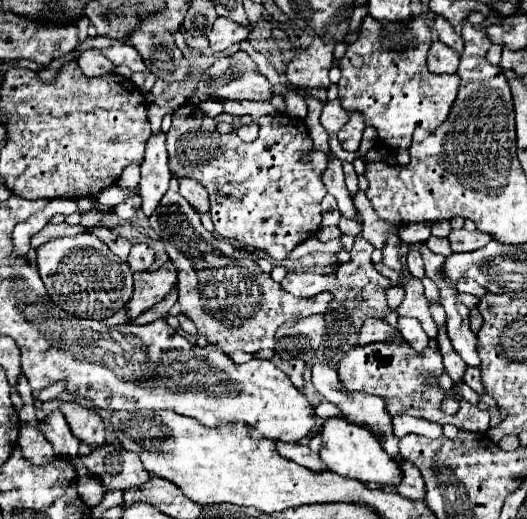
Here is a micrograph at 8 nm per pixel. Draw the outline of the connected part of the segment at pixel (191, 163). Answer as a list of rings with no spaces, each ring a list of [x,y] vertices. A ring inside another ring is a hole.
[[[185,103],[173,113],[173,125],[167,131],[167,151],[169,151],[169,169],[175,177],[193,177],[197,179],[209,193],[211,199],[211,219],[215,225],[215,233],[227,239],[241,241],[255,249],[267,251],[273,259],[283,261],[291,255],[291,251],[309,239],[321,227],[321,199],[327,195],[321,175],[327,169],[327,155],[321,151],[313,151],[313,143],[307,135],[307,127],[303,119],[289,117],[285,113],[267,115],[253,119],[249,115],[237,117],[229,113],[221,113],[217,117],[207,117],[197,105]],[[225,121],[233,127],[231,133],[217,133],[217,123]],[[243,125],[259,125],[259,135],[255,141],[245,143],[239,139],[237,129]],[[303,153],[311,153],[311,161],[307,165],[301,163]]]

